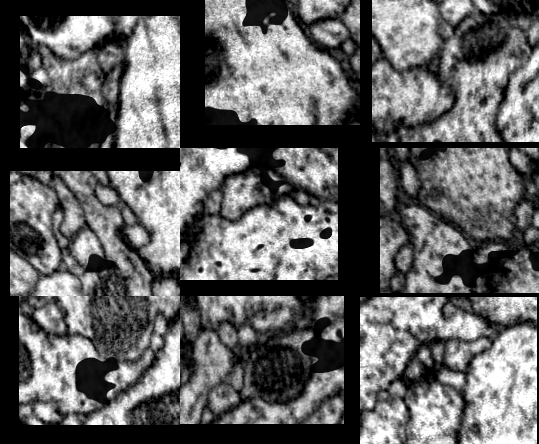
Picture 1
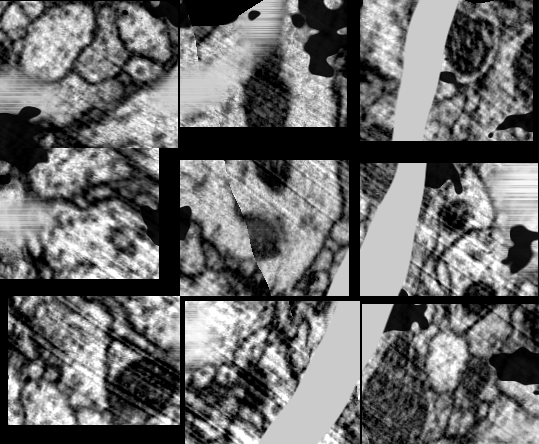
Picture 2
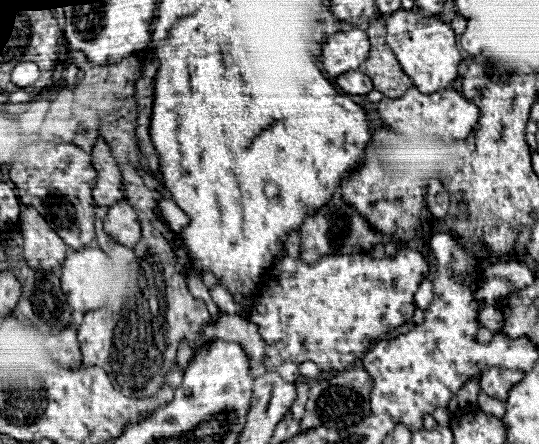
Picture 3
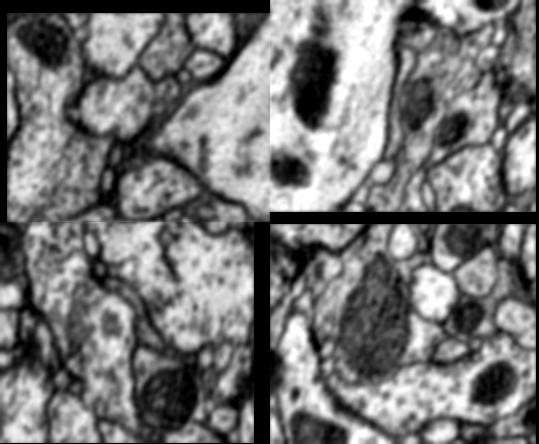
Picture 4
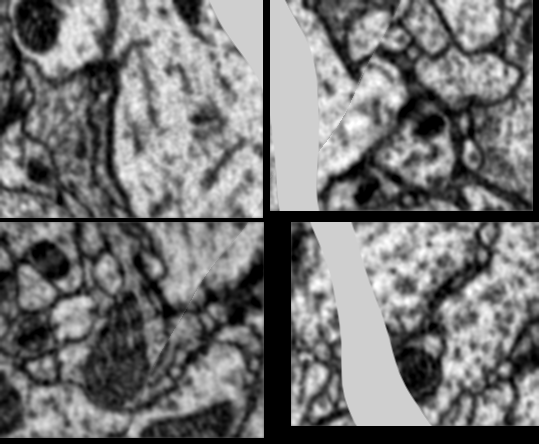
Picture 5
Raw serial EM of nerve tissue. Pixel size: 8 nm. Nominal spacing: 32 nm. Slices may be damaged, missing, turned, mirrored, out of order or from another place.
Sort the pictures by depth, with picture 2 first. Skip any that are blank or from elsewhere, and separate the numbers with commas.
2, 4, 1, 5, 3

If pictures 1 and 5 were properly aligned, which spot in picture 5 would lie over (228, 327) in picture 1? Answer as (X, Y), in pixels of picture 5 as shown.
(323, 346)

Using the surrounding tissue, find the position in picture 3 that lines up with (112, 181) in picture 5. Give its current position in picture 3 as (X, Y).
(150, 144)

